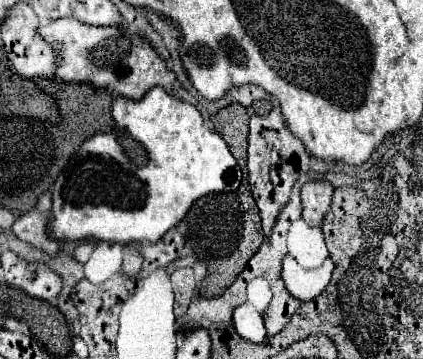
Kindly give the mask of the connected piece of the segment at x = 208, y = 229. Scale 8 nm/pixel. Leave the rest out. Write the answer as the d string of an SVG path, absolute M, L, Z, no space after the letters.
M242 183L234 193L206 195L190 207L184 225L186 241L200 261L208 261L208 275L200 287L204 297L216 297L234 283L238 273L246 267L250 257L258 251L264 235L260 225L260 211L252 199L248 183Z

